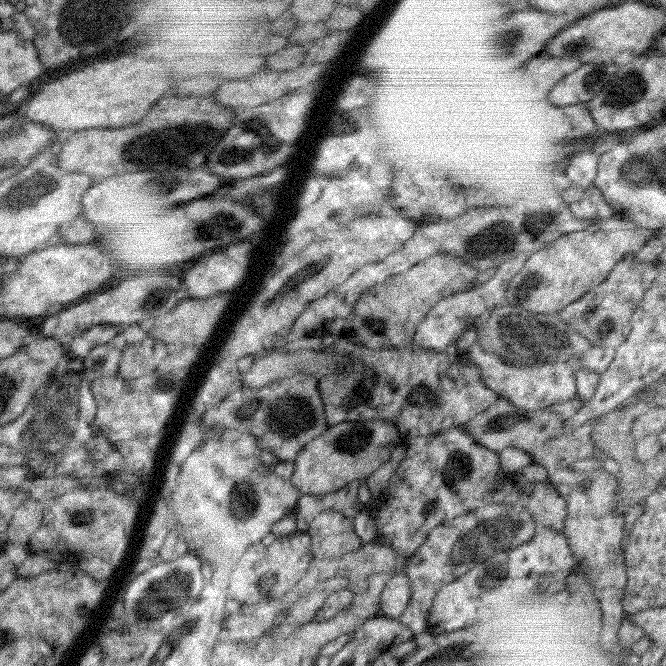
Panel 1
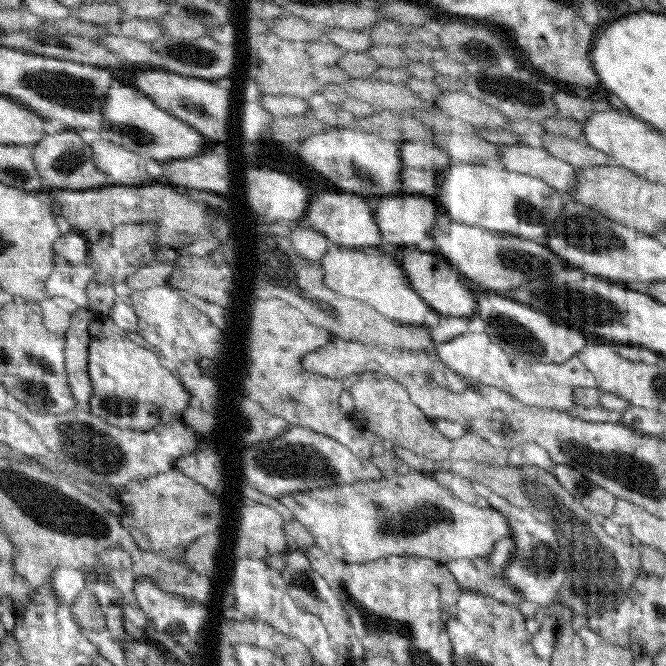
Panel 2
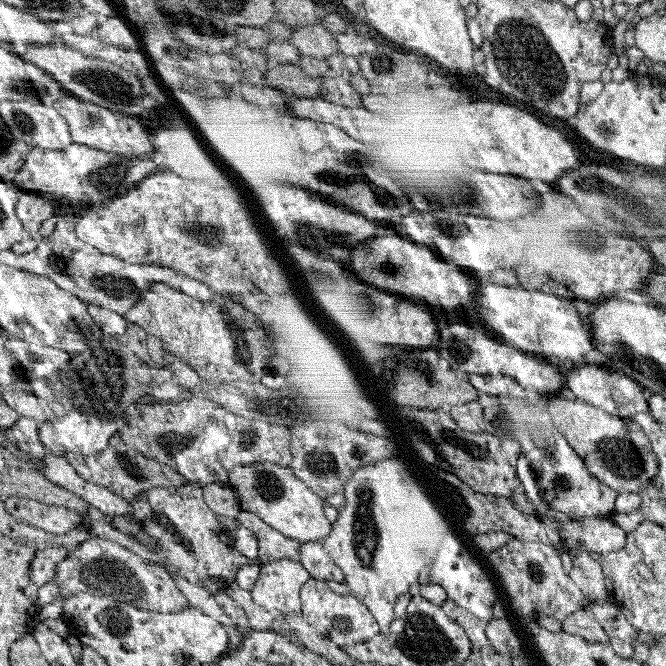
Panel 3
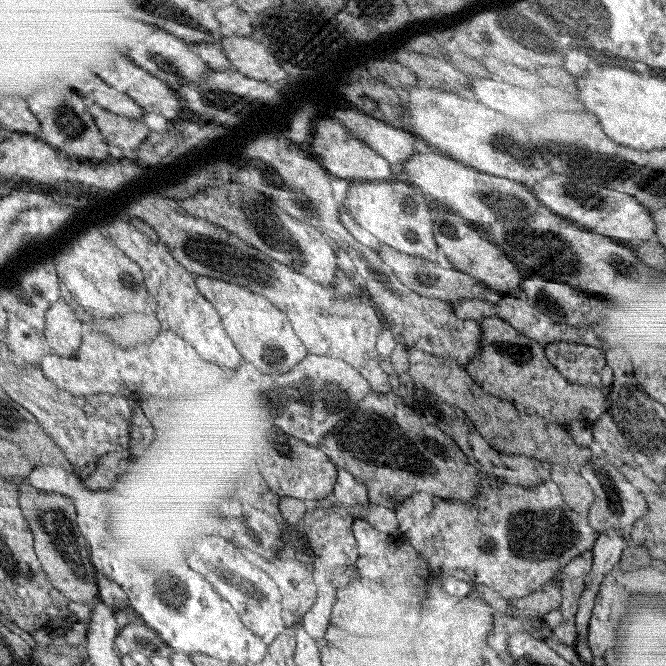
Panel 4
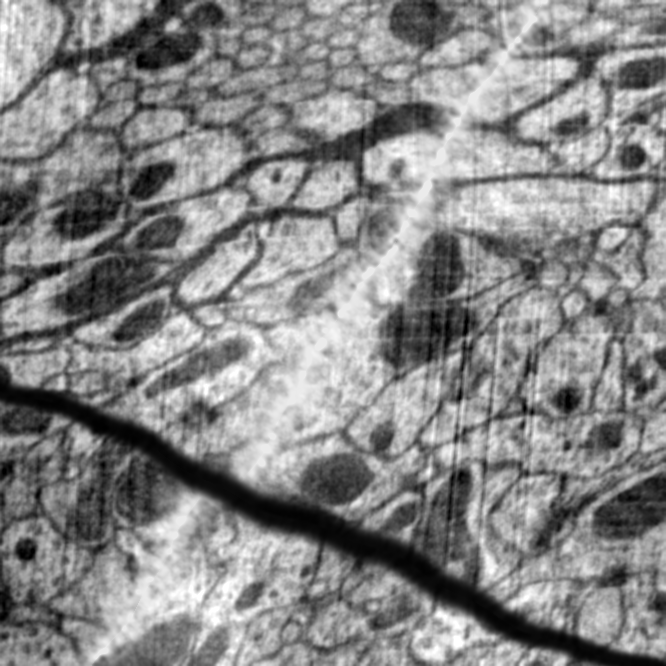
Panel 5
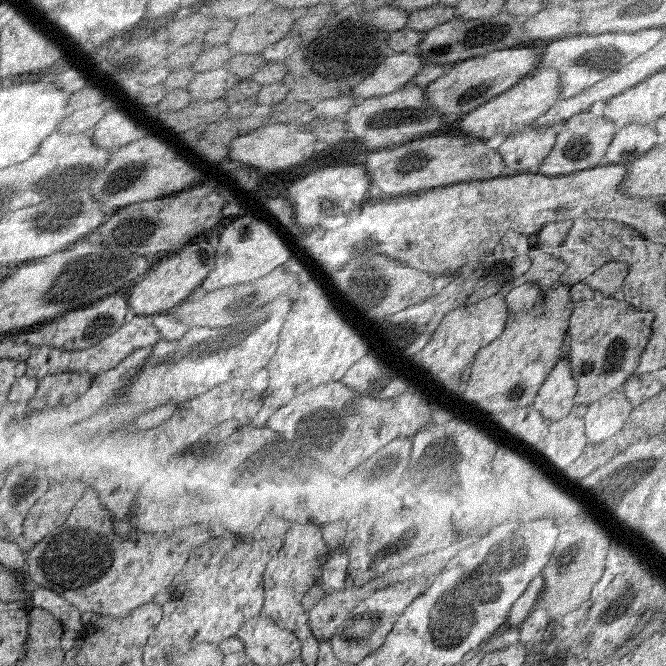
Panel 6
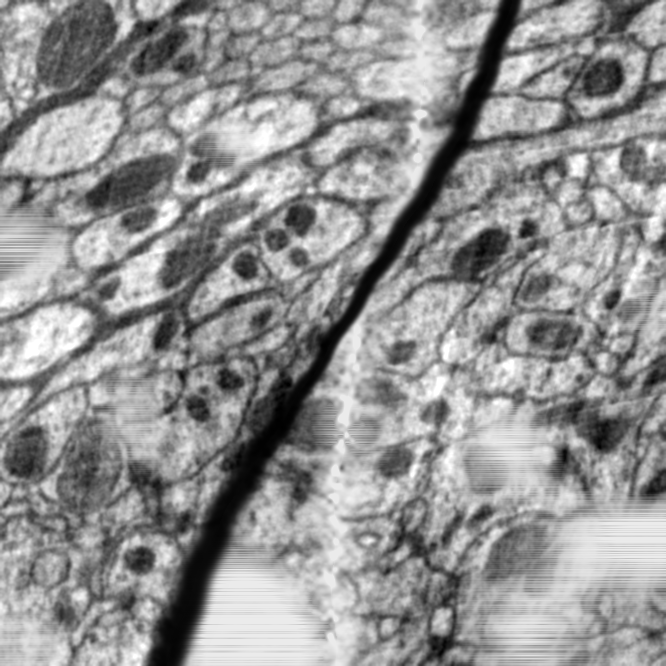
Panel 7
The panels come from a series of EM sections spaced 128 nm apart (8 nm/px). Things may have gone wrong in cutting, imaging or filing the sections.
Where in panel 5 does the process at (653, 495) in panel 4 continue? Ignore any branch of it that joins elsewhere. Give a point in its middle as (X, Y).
(21, 497)

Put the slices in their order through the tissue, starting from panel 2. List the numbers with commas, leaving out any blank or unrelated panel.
2, 5, 6, 4, 7, 1, 3

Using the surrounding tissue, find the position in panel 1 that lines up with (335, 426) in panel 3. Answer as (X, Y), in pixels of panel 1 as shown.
(282, 385)

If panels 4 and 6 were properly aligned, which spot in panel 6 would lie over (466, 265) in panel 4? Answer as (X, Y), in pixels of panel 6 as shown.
(185, 295)

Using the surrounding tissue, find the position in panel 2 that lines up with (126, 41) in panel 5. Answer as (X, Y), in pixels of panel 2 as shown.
(540, 78)

